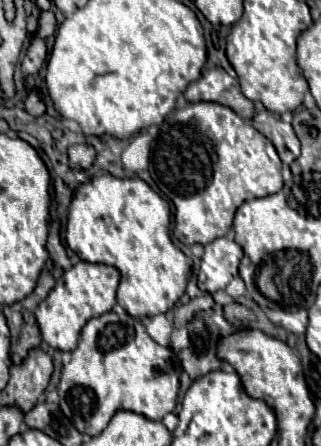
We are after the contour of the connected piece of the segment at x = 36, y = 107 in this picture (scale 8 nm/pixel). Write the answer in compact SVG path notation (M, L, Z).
M30 92L28 94L28 98L24 100L24 108L30 112L30 114L44 114L44 110L46 110L46 104L42 102L42 96L40 96L40 92Z

